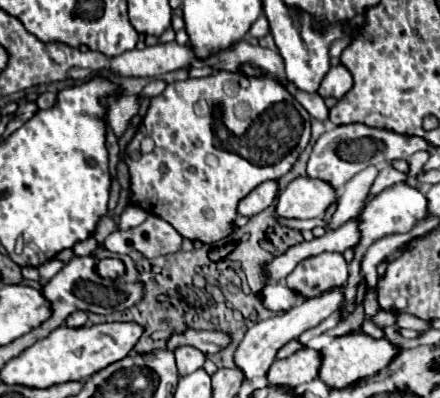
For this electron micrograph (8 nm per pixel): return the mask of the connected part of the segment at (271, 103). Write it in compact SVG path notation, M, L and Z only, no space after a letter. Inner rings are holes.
M218 70L218 72L214 72L208 78L188 78L184 82L172 82L172 84L166 86L166 90L160 96L156 96L156 98L150 100L150 108L148 108L144 120L142 120L142 126L138 128L136 136L132 138L132 142L126 148L126 164L130 168L130 180L132 180L132 186L130 186L130 190L132 190L132 202L136 206L144 208L146 212L164 218L168 224L174 226L174 230L180 236L184 236L184 238L188 238L192 242L198 240L198 242L208 244L208 246L218 244L220 240L228 238L234 232L234 220L238 216L238 202L242 198L246 198L262 182L266 182L266 180L278 180L278 178L282 178L294 166L294 162L298 160L298 156L302 154L302 150L308 146L308 140L310 140L310 120L312 120L310 114L294 100L294 96L278 80L274 80L268 74L264 74L260 78L246 78L240 72ZM144 138L150 138L154 142L154 150L150 154L142 154L140 152L140 144L142 144Z

